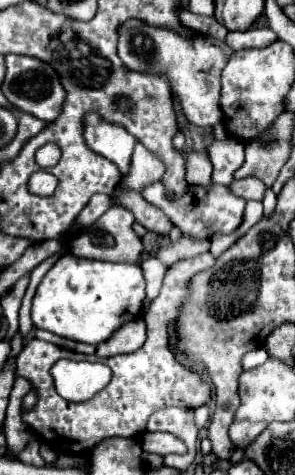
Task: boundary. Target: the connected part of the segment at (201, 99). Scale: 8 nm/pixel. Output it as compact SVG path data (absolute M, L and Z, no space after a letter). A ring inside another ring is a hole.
M130 19L128 25L122 29L118 55L130 71L164 75L170 81L172 93L178 99L180 111L188 123L216 125L223 121L223 112L219 103L220 76L224 65L232 55L232 49L226 45L226 41L208 35L182 39L172 31L148 27L142 21Z

